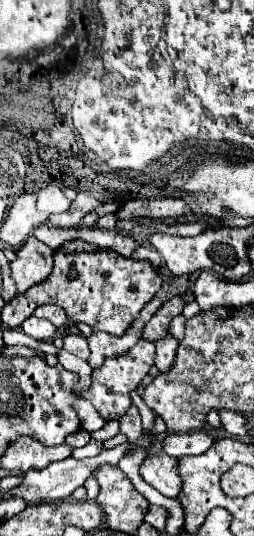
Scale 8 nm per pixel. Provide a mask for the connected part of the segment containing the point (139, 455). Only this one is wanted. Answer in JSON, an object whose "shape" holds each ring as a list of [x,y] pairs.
{"shape":[[[134,449],[132,452],[125,455],[118,463],[118,467],[130,478],[131,481],[136,481],[139,474],[139,468],[145,458],[145,453],[140,449]]]}

